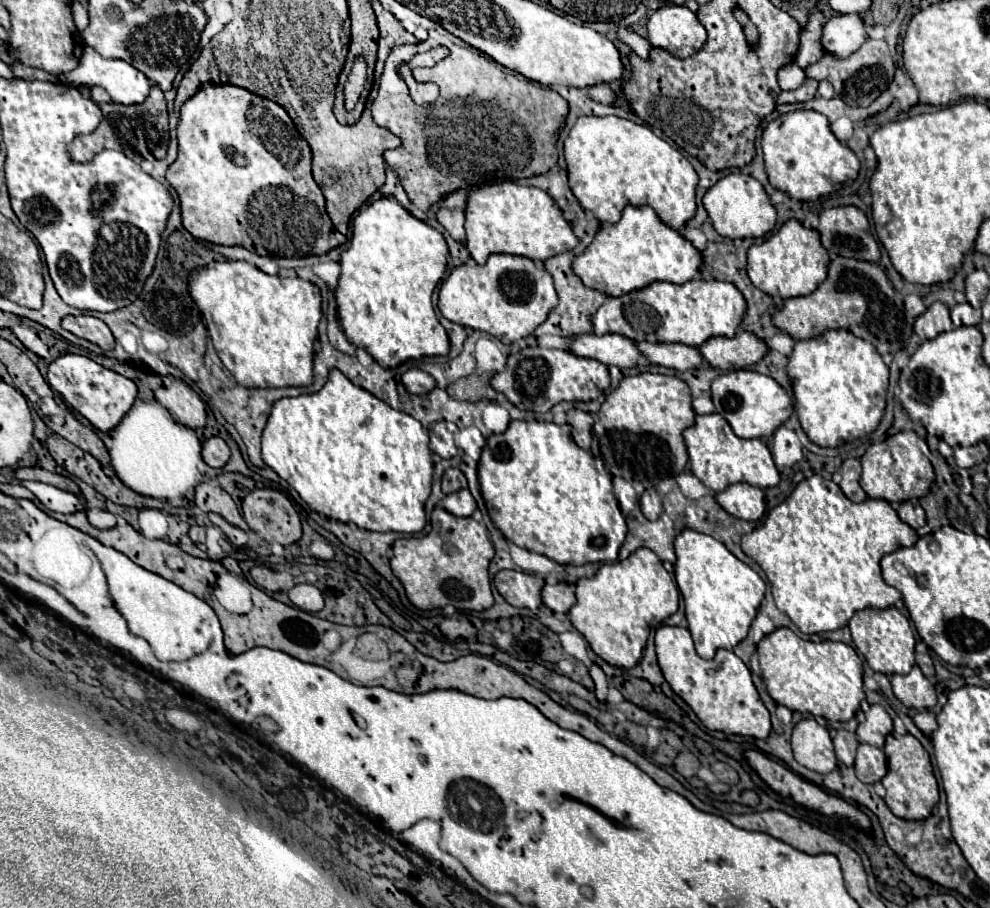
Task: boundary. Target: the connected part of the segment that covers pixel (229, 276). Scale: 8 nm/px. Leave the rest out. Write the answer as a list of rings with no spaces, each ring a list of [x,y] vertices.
[[[214,261],[190,275],[188,289],[206,319],[220,361],[242,387],[308,387],[312,383],[312,343],[322,317],[322,297],[316,285],[304,279],[266,275],[246,261]]]

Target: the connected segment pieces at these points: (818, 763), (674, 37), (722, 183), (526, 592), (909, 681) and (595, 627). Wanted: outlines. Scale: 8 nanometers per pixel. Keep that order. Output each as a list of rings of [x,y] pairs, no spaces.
[[[812,717],[800,719],[792,731],[792,751],[794,759],[816,771],[816,773],[830,773],[836,767],[834,745],[828,735],[828,729],[818,725]]]
[[[662,5],[648,19],[648,41],[652,47],[668,49],[674,57],[690,57],[706,42],[706,31],[696,15],[682,5]]]
[[[730,173],[722,177],[702,199],[704,209],[714,225],[714,229],[728,239],[744,239],[744,237],[762,237],[770,233],[776,225],[776,209],[772,207],[764,187],[752,177],[744,173]]]
[[[502,569],[494,575],[494,587],[510,605],[538,609],[542,603],[540,589],[544,587],[544,579],[540,575]]]
[[[918,665],[906,675],[892,675],[892,691],[906,707],[916,711],[932,709],[936,705],[934,685],[922,675]]]
[[[640,547],[624,561],[602,565],[594,577],[580,579],[576,583],[576,589],[578,589],[576,605],[568,611],[570,621],[588,639],[594,653],[614,667],[634,667],[642,657],[642,649],[646,645],[650,629],[658,627],[666,617],[678,611],[678,597],[680,597],[678,587],[674,579],[668,575],[668,571],[662,567],[658,555],[646,547]]]

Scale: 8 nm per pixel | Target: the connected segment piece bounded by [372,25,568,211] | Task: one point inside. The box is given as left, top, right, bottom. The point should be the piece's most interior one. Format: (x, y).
(489, 124)

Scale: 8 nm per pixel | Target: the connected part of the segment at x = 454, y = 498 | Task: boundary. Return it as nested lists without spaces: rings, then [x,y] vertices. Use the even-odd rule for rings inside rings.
[[[460,489],[456,493],[446,495],[442,499],[442,507],[456,517],[472,517],[472,513],[476,511],[476,501],[468,489]]]

